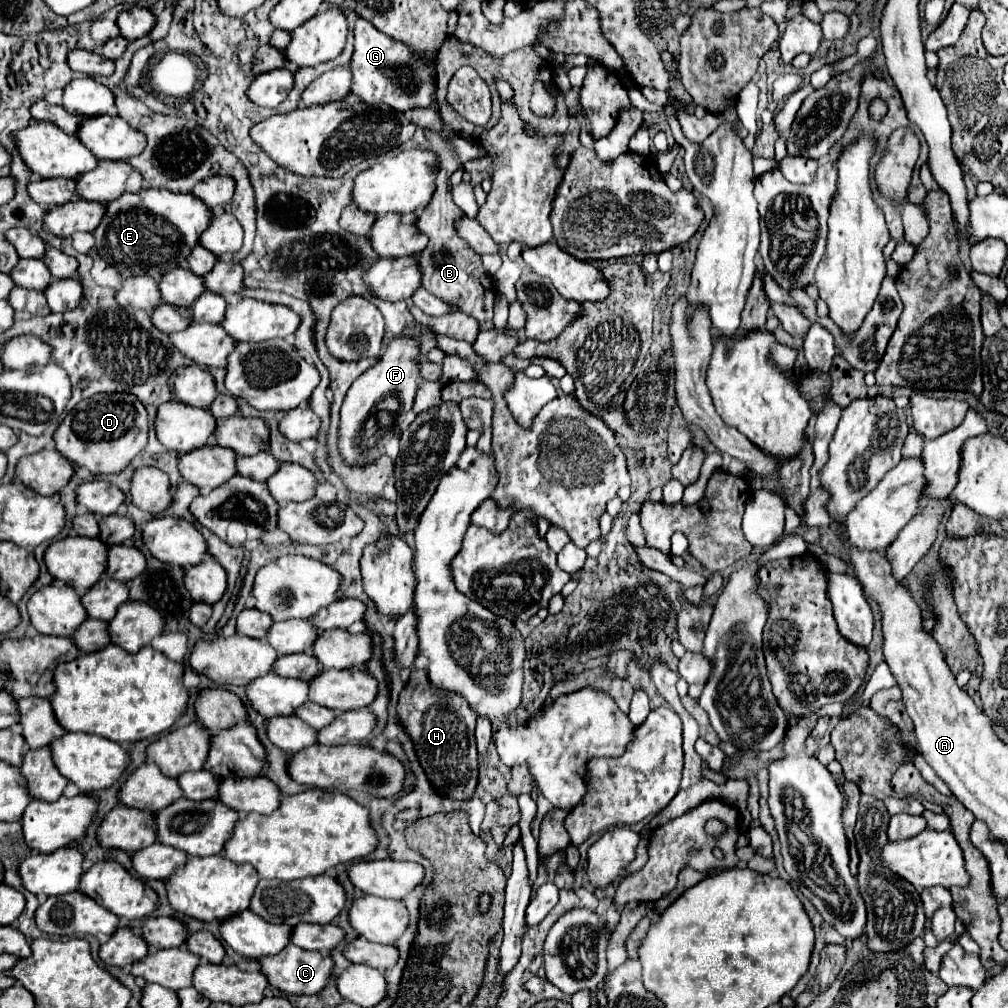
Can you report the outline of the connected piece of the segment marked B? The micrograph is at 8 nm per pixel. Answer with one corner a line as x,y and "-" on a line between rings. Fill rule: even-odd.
448,124
444,126
442,132
438,132
438,134
426,132
426,136
432,146
430,150
434,150
434,154
438,154
438,176
436,176
434,198
430,200
430,204
424,208
424,212
418,216
418,222
416,222
416,226
430,238
426,250
422,250
418,254
420,270
424,274
422,286
426,290
430,290
434,296
442,298
444,302
454,304
460,312
476,318
480,322
480,330
488,330
488,328
492,328
492,308
494,308
496,292
492,292
492,280
490,280
490,276
486,276
480,254
476,254
470,248
470,244
458,236
458,230
454,224
456,224
456,220
460,220
464,216
464,212
454,204
452,192
450,192
452,190
450,176
460,168
462,162
484,156
484,150
476,148
468,140
456,136
-
446,138
452,142
454,148
446,146
446,142
444,142

